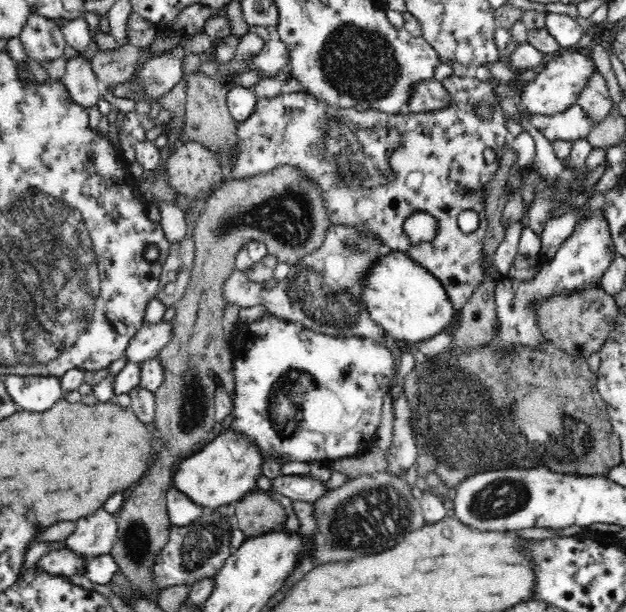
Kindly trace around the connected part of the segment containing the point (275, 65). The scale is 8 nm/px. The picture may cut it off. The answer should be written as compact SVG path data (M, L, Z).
M268 39L262 45L262 51L246 59L246 67L257 71L259 77L275 77L287 68L287 49L280 40Z

